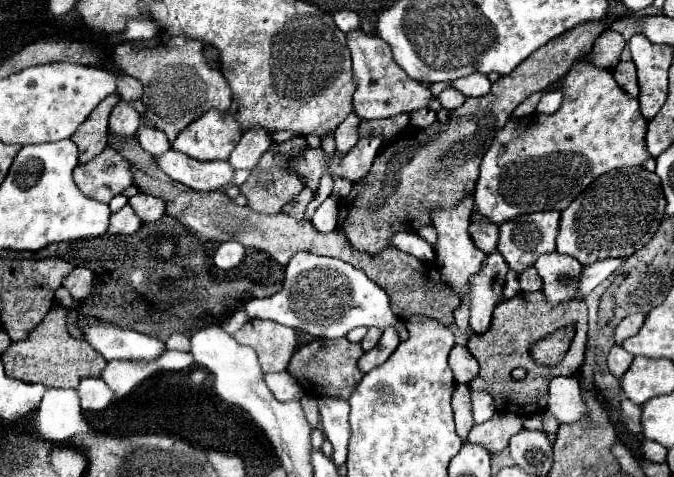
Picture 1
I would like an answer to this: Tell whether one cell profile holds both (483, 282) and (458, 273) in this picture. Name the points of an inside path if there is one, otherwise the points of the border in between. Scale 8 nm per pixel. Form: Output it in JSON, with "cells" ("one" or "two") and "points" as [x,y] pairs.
{"cells":"two","points":[[471,331],[469,324],[470,299],[468,297],[468,287],[470,279],[476,273],[481,272],[482,265],[485,265],[486,255]]}

